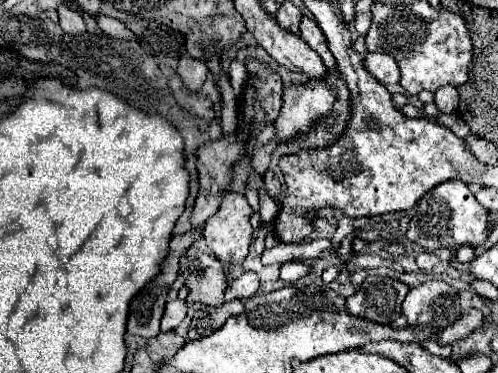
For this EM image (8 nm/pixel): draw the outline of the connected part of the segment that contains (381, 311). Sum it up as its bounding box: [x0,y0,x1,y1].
[346,275,410,325]

